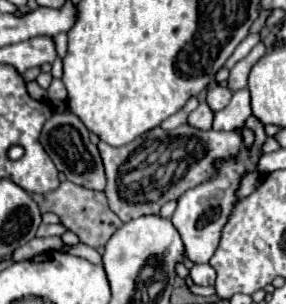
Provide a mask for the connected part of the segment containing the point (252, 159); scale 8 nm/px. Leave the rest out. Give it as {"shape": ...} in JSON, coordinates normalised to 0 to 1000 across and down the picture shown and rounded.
{"shape":[[[874,382],[853,401],[853,421],[888,434],[888,474],[881,480],[846,480],[811,520],[790,526],[755,526],[755,572],[650,625],[629,651],[622,651],[622,678],[615,697],[601,704],[601,737],[622,750],[643,816],[650,816],[650,842],[678,862],[678,868],[706,868],[706,862],[734,862],[734,842],[748,842],[755,816],[762,816],[762,789],[776,783],[776,750],[790,743],[790,724],[804,711],[804,697],[818,691],[818,671],[832,671],[832,618],[839,618],[839,592],[853,572],[867,566],[895,566],[902,559],[902,526],[916,513],[916,480],[930,467],[930,434],[923,434],[923,408],[895,388]]]}

